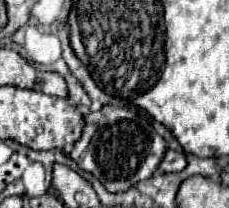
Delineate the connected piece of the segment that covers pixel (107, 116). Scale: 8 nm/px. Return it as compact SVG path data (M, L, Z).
M104 106L90 122L92 124L84 128L82 138L74 144L70 156L84 172L94 174L108 192L126 192L158 170L158 164L166 152L166 140L152 128L146 116L130 108Z

